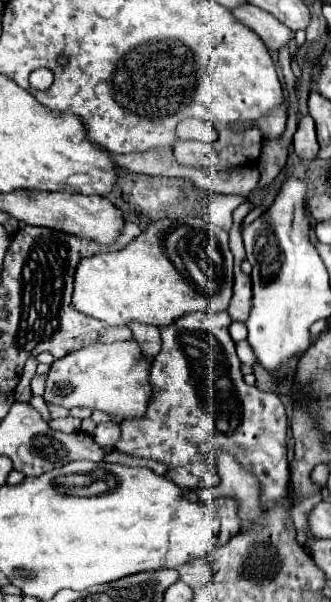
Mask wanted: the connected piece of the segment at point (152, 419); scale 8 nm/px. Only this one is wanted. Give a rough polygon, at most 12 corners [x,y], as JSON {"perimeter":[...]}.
{"perimeter":[[231,317],[161,329],[153,397],[115,449],[189,491],[225,449],[289,493],[285,407],[243,381]]}

